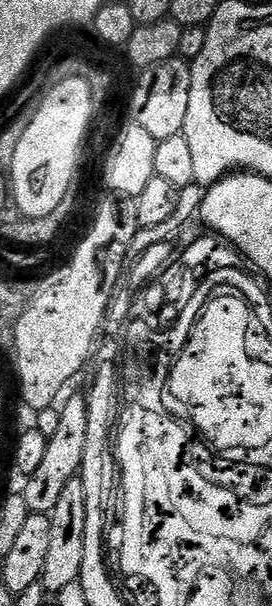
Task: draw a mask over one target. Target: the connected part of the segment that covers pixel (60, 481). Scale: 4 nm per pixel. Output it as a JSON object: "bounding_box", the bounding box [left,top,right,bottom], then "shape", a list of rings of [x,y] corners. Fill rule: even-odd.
{"bounding_box":[21,395,89,516],"shape":[[[86,395],[69,396],[62,401],[59,408],[57,431],[47,438],[45,459],[41,461],[41,466],[37,466],[37,470],[33,470],[31,476],[26,477],[24,484],[27,485],[21,488],[25,506],[29,506],[31,513],[37,516],[50,514],[53,506],[57,506],[59,496],[65,491],[66,484],[83,471],[85,437],[89,427],[89,406]]]}

